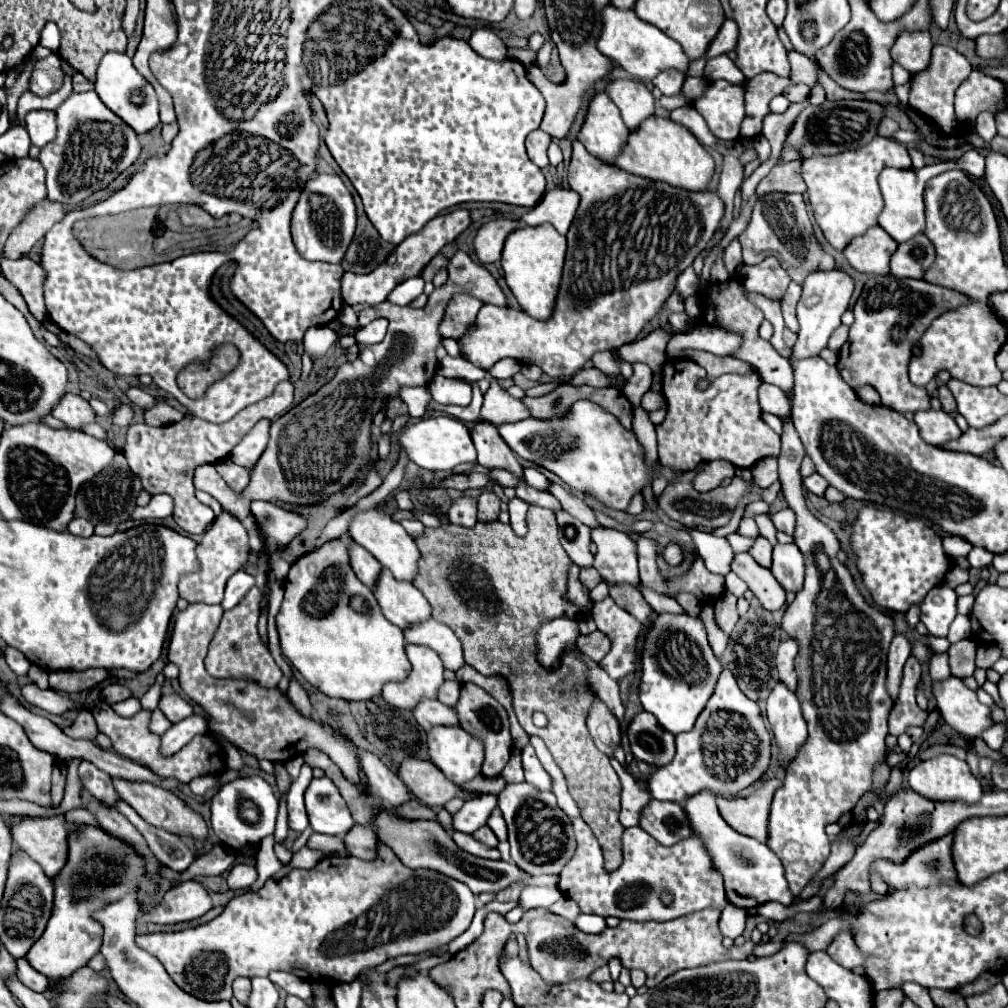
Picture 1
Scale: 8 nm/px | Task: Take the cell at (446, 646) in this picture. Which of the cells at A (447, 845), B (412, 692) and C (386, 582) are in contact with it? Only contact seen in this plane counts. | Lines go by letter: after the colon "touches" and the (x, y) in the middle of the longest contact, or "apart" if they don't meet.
A: apart
B: touches (431, 649)
C: touches (418, 624)

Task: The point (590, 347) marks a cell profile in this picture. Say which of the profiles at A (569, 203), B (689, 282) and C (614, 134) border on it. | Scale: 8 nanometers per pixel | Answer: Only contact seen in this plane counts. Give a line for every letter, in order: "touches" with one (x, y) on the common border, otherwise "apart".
A: touches (577, 210)
B: touches (678, 275)
C: touches (593, 155)

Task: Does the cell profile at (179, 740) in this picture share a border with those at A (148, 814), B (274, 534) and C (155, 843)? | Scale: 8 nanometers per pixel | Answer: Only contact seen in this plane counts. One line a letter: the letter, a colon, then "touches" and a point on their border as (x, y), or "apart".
A: apart
B: apart
C: apart

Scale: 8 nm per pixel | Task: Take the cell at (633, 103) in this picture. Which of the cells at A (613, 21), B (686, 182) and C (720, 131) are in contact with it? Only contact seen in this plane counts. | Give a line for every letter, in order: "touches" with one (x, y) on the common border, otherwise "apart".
A: touches (638, 79)
B: touches (643, 122)
C: apart

